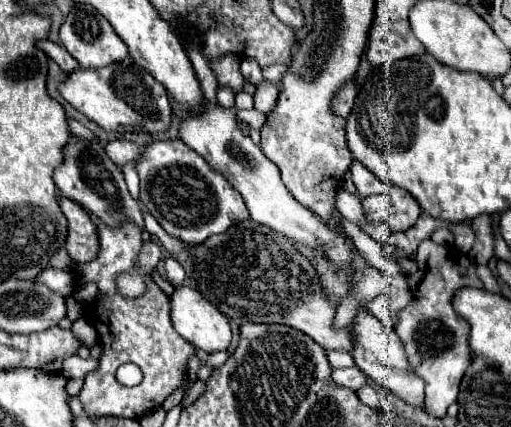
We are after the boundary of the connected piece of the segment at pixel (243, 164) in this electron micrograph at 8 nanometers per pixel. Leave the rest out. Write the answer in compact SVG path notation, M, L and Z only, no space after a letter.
M246 92L236 95L234 108L213 106L207 102L199 116L187 116L183 120L179 136L187 146L191 146L197 154L201 154L215 170L219 170L229 180L229 184L243 196L249 214L255 222L287 236L291 242L299 246L317 252L321 250L323 258L329 264L333 264L333 234L339 232L333 230L327 222L323 222L317 214L313 214L307 206L303 206L291 196L287 186L281 182L279 168L263 154L263 150L249 136L245 136L239 130L235 112L239 109L253 108L253 97Z

